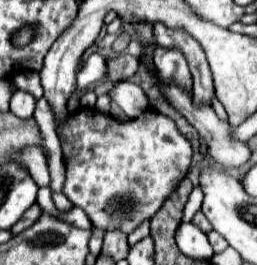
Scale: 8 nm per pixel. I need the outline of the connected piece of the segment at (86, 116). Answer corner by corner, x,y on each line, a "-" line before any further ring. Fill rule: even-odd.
82,107
70,113
64,121
60,121
56,133
62,143
64,169
66,169
66,181
62,193
70,199
72,205
82,207
90,217
92,225
102,231
120,229
122,233
130,235
142,221
150,221
190,169
192,159
190,143
178,131
176,123
170,117
154,109
144,111
136,119
118,121
112,115
100,113
96,107

